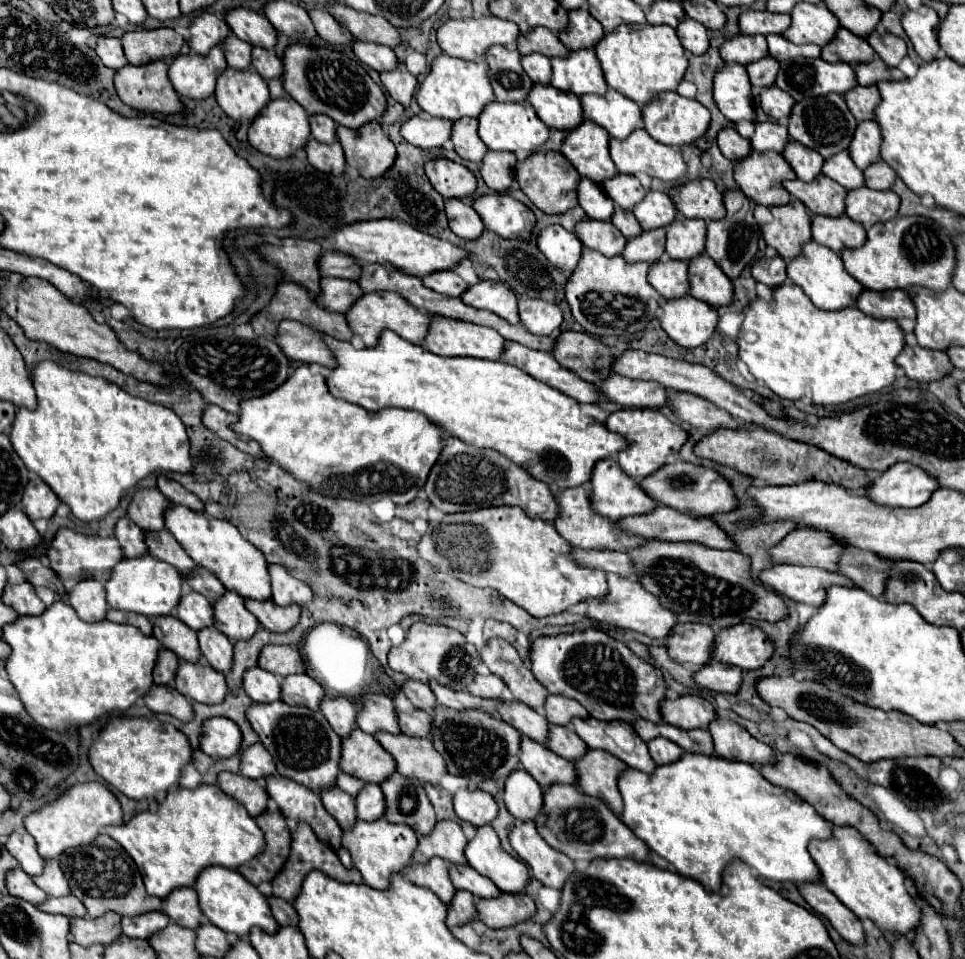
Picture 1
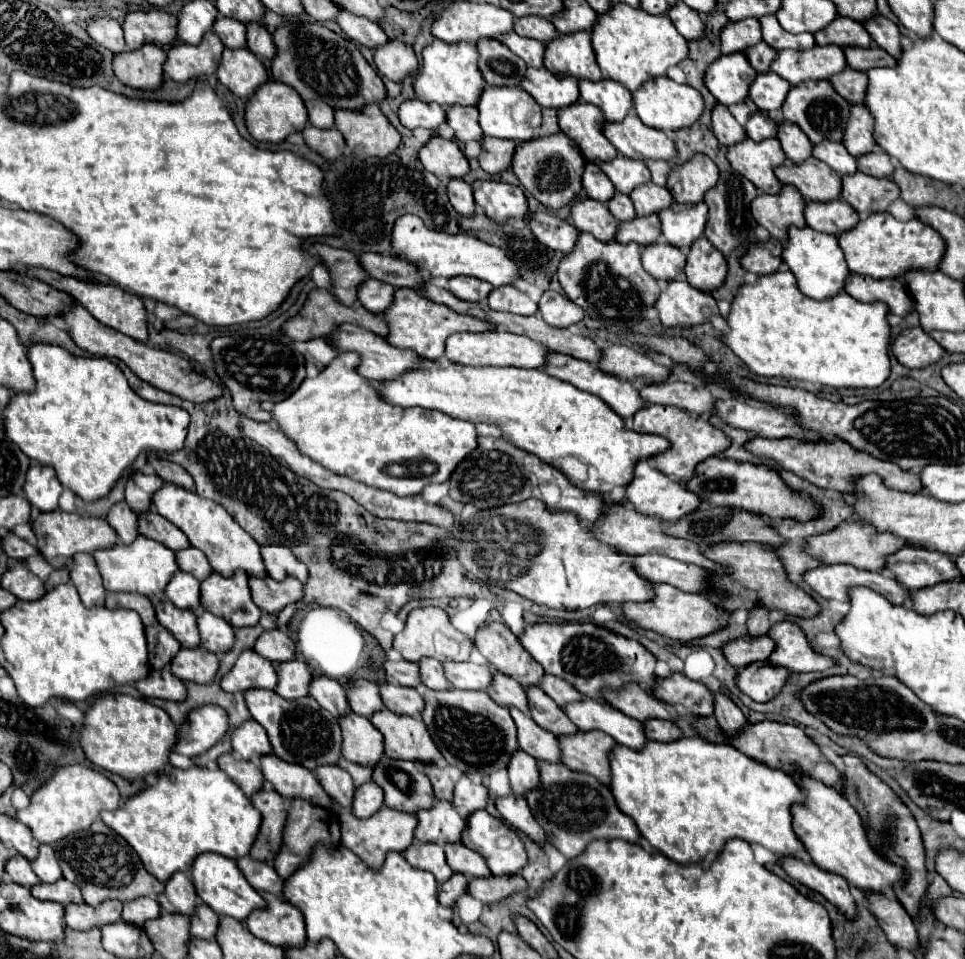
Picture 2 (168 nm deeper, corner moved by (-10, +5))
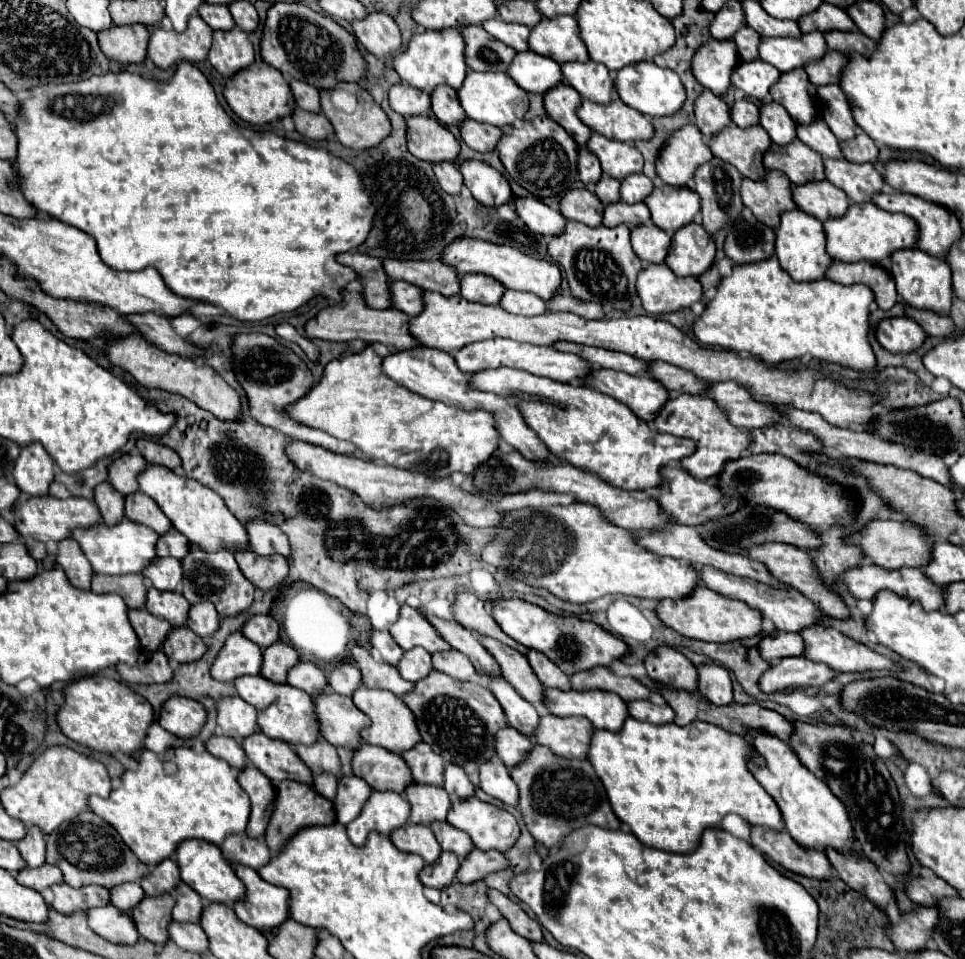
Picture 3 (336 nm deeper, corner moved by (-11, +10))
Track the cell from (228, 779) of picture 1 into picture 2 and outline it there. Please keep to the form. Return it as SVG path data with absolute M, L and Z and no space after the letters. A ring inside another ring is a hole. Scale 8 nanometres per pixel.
M224 754L218 758L218 766L228 774L228 778L232 778L244 790L244 794L248 798L252 794L256 794L258 790L262 790L262 786L264 786L260 764L254 760L250 760L250 762L232 760L232 754Z

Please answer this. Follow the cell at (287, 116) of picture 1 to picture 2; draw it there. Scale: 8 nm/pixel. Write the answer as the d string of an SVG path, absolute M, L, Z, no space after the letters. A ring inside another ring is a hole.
M266 82L266 86L260 86L256 90L254 98L250 98L246 106L246 128L258 142L280 144L290 134L302 132L306 124L308 124L308 110L304 100L292 86L286 86L282 82Z

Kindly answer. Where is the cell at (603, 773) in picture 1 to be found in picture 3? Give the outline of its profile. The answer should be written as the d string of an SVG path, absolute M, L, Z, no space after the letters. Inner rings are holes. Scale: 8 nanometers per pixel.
M543 715L533 733L537 745L549 747L563 759L585 759L593 725L585 717Z

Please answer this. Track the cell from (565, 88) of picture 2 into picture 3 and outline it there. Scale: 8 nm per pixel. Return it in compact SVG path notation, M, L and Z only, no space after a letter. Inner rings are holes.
M535 51L517 53L515 61L511 61L507 75L525 91L543 95L547 89L555 87L563 81L561 65L553 59L547 59Z

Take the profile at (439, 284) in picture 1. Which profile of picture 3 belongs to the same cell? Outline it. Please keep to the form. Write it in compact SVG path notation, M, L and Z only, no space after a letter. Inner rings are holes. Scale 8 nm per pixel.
M465 275L461 277L461 297L483 305L497 305L505 293L505 285L489 275Z

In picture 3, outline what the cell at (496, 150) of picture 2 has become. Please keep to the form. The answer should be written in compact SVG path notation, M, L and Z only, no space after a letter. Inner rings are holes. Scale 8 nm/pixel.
M465 119L461 125L459 125L459 131L461 131L461 139L475 151L493 151L503 135L503 131L495 125L483 125L483 123L477 123L477 121L471 121L471 119Z

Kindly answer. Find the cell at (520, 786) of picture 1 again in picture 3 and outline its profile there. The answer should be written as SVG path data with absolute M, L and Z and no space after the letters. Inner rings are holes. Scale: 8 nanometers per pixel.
M511 725L495 733L495 751L509 769L511 765L515 767L517 763L521 763L529 755L531 747L533 747L533 741L527 735L515 731Z

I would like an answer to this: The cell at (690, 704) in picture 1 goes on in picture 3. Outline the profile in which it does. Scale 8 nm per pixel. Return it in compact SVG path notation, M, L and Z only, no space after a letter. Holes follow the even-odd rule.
M661 645L645 657L647 675L661 685L685 691L697 691L697 669L677 649Z

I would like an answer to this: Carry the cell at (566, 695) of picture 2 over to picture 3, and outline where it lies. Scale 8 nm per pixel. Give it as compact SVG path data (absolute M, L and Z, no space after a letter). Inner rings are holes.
M531 649L527 653L527 659L529 659L531 669L539 677L539 681L543 683L543 687L555 687L555 689L561 689L561 691L569 691L571 689L569 677L551 659L543 657L543 653Z

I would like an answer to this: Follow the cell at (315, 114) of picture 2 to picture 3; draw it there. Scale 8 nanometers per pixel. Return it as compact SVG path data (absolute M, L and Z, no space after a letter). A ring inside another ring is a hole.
M291 81L291 93L295 97L295 103L297 107L305 109L305 111L313 111L317 113L321 109L319 105L319 91L311 85L307 85L305 81Z

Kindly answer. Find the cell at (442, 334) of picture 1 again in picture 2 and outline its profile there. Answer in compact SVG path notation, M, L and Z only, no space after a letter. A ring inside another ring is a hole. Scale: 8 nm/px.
M486 330L482 334L470 334L470 332L462 332L462 334L452 334L446 340L446 358L450 362L458 362L458 364L468 364L468 366L516 366L516 368L542 368L548 348L506 332L506 330Z

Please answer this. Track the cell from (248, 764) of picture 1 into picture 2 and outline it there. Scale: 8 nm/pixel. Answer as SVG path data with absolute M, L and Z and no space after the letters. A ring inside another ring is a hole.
M254 720L244 722L238 730L234 730L232 748L234 754L244 760L258 760L260 756L272 754L270 740L266 738L266 730Z

